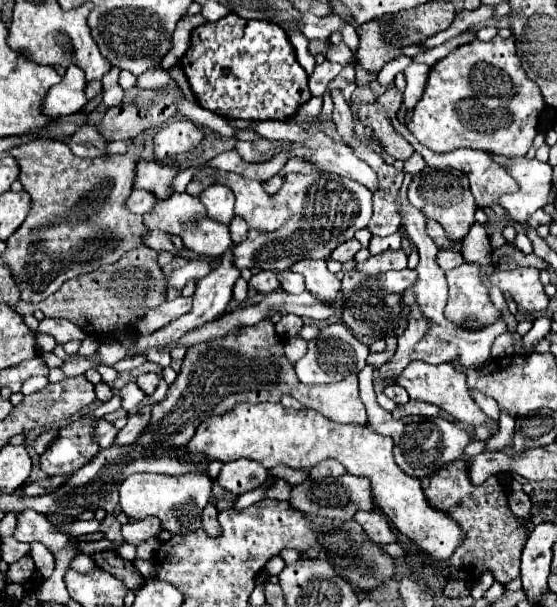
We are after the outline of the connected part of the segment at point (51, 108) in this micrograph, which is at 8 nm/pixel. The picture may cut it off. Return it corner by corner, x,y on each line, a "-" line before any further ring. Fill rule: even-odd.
69,65
67,75
61,79
61,83
53,85
41,101
41,113
49,119
57,119
77,113
85,103
85,73
79,67

